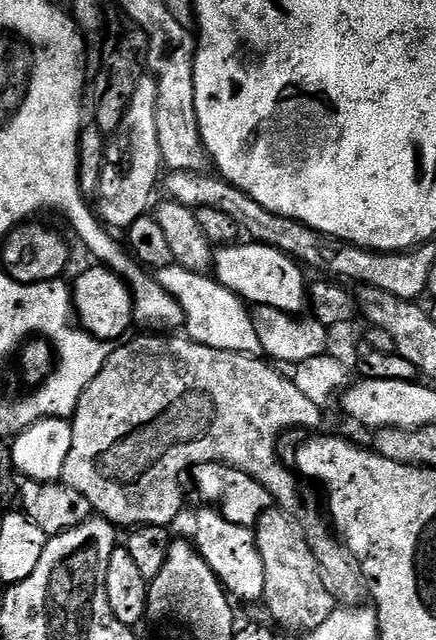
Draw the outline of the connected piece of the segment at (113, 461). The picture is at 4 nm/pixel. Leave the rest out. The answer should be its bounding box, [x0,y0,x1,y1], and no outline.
[62,336,366,605]

